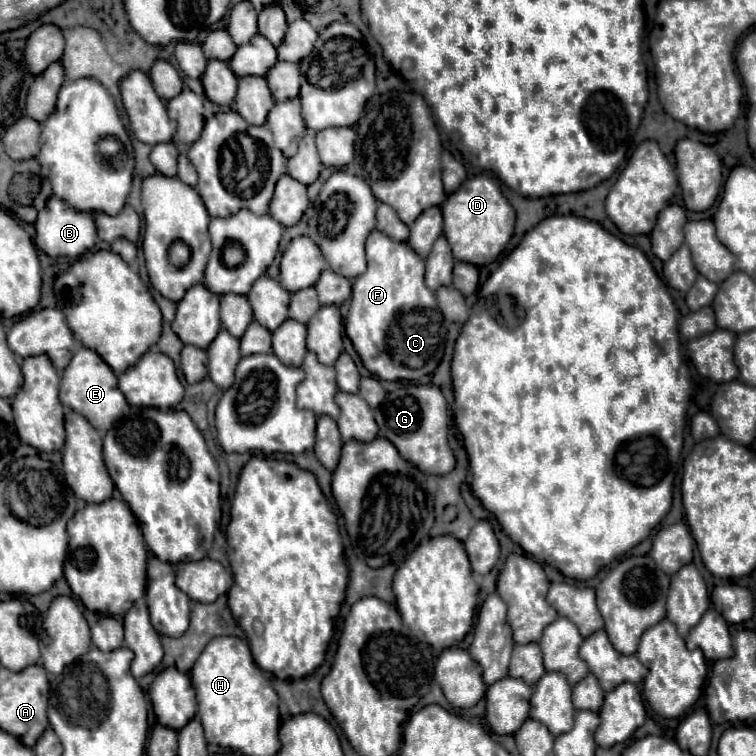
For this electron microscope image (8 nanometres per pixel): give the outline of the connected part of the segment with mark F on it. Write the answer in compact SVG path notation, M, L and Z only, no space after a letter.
M371 231L365 243L367 251L367 271L359 275L353 283L351 307L345 319L345 333L351 339L355 351L359 353L363 365L385 381L397 379L419 379L413 371L401 371L387 353L387 329L397 311L403 309L435 309L435 295L427 289L423 275L425 275L425 261L407 247L407 243L399 243L383 235L381 231Z

